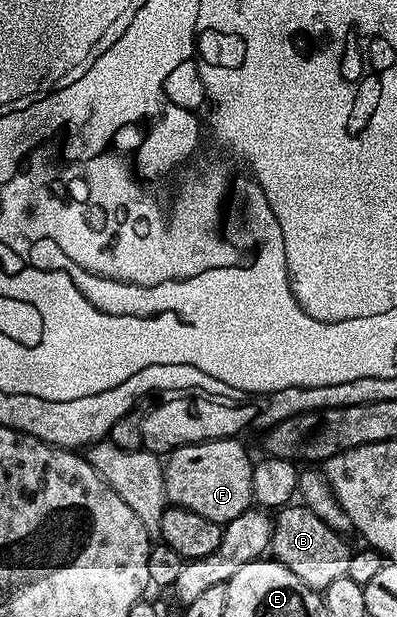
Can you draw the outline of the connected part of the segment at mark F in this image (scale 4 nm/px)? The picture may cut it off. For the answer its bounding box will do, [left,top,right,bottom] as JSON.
[164,438,254,525]

